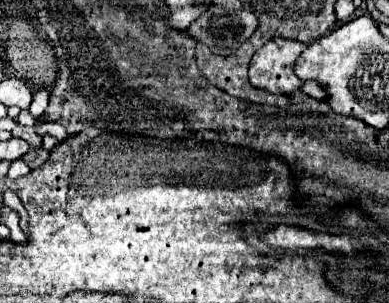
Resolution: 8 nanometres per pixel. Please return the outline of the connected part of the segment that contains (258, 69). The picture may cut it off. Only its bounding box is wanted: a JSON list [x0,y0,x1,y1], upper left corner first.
[249,37,307,93]

